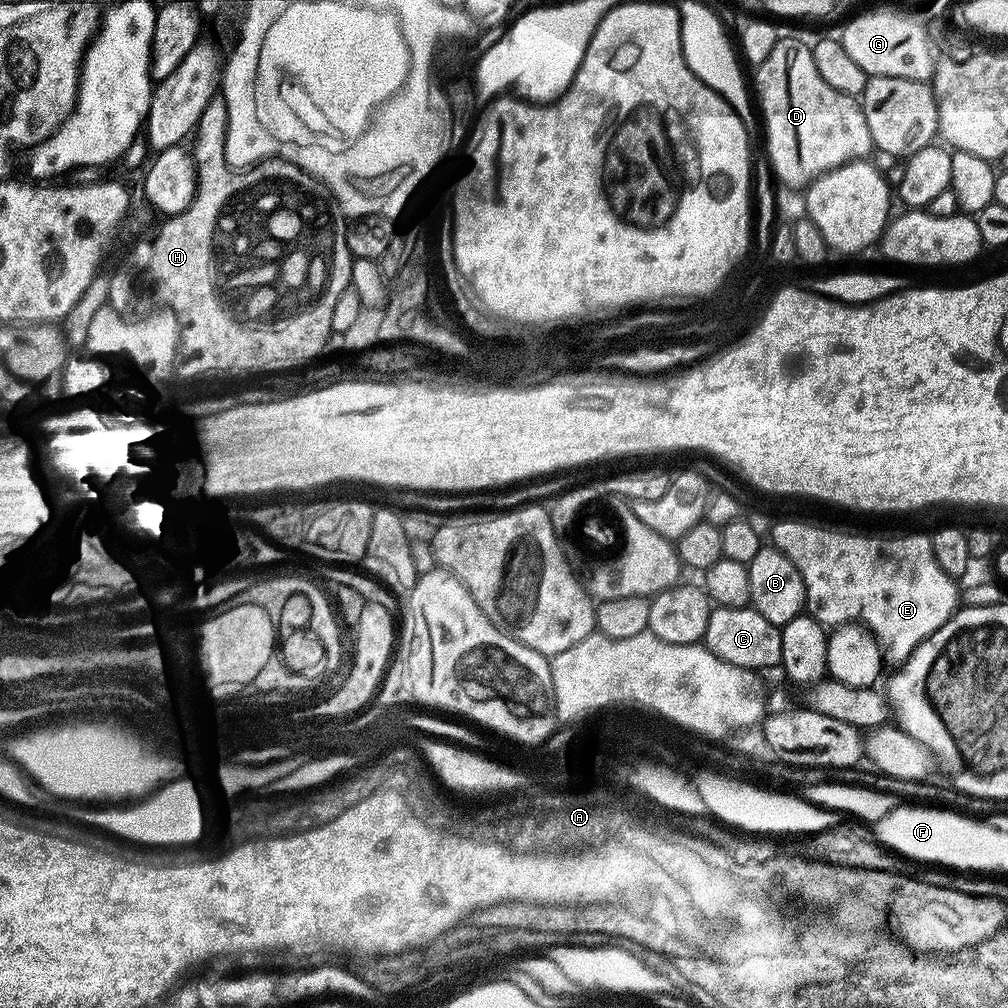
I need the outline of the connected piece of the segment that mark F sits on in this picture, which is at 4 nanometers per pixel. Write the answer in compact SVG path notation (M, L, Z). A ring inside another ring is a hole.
M913 806L910 809L894 809L886 818L875 821L874 836L877 841L888 840L896 848L914 856L930 860L943 860L951 865L972 866L974 860L959 852L959 848L975 845L978 840L989 839L989 828L983 826L983 819L961 814L956 810L945 810L940 806Z

